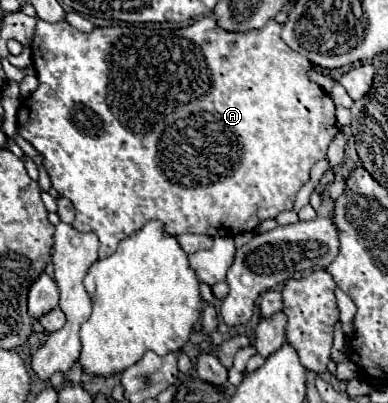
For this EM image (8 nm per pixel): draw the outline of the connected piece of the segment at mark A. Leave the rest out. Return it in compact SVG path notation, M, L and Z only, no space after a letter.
M206 16L192 26L176 30L150 30L144 26L108 26L96 28L86 34L72 28L68 22L44 22L38 20L32 38L32 62L38 74L40 86L34 94L22 100L18 110L20 134L44 154L44 168L52 180L52 186L60 196L72 200L76 208L74 228L80 232L96 232L100 238L100 258L108 258L116 252L120 240L142 228L150 220L160 220L166 232L172 236L180 234L206 234L206 236L236 236L252 232L260 222L276 218L280 212L292 210L298 190L310 180L310 170L318 160L326 158L326 150L334 136L340 132L332 98L308 78L312 64L302 54L296 54L282 38L282 24L268 20L262 30L248 32L226 32L218 26L214 16Z

